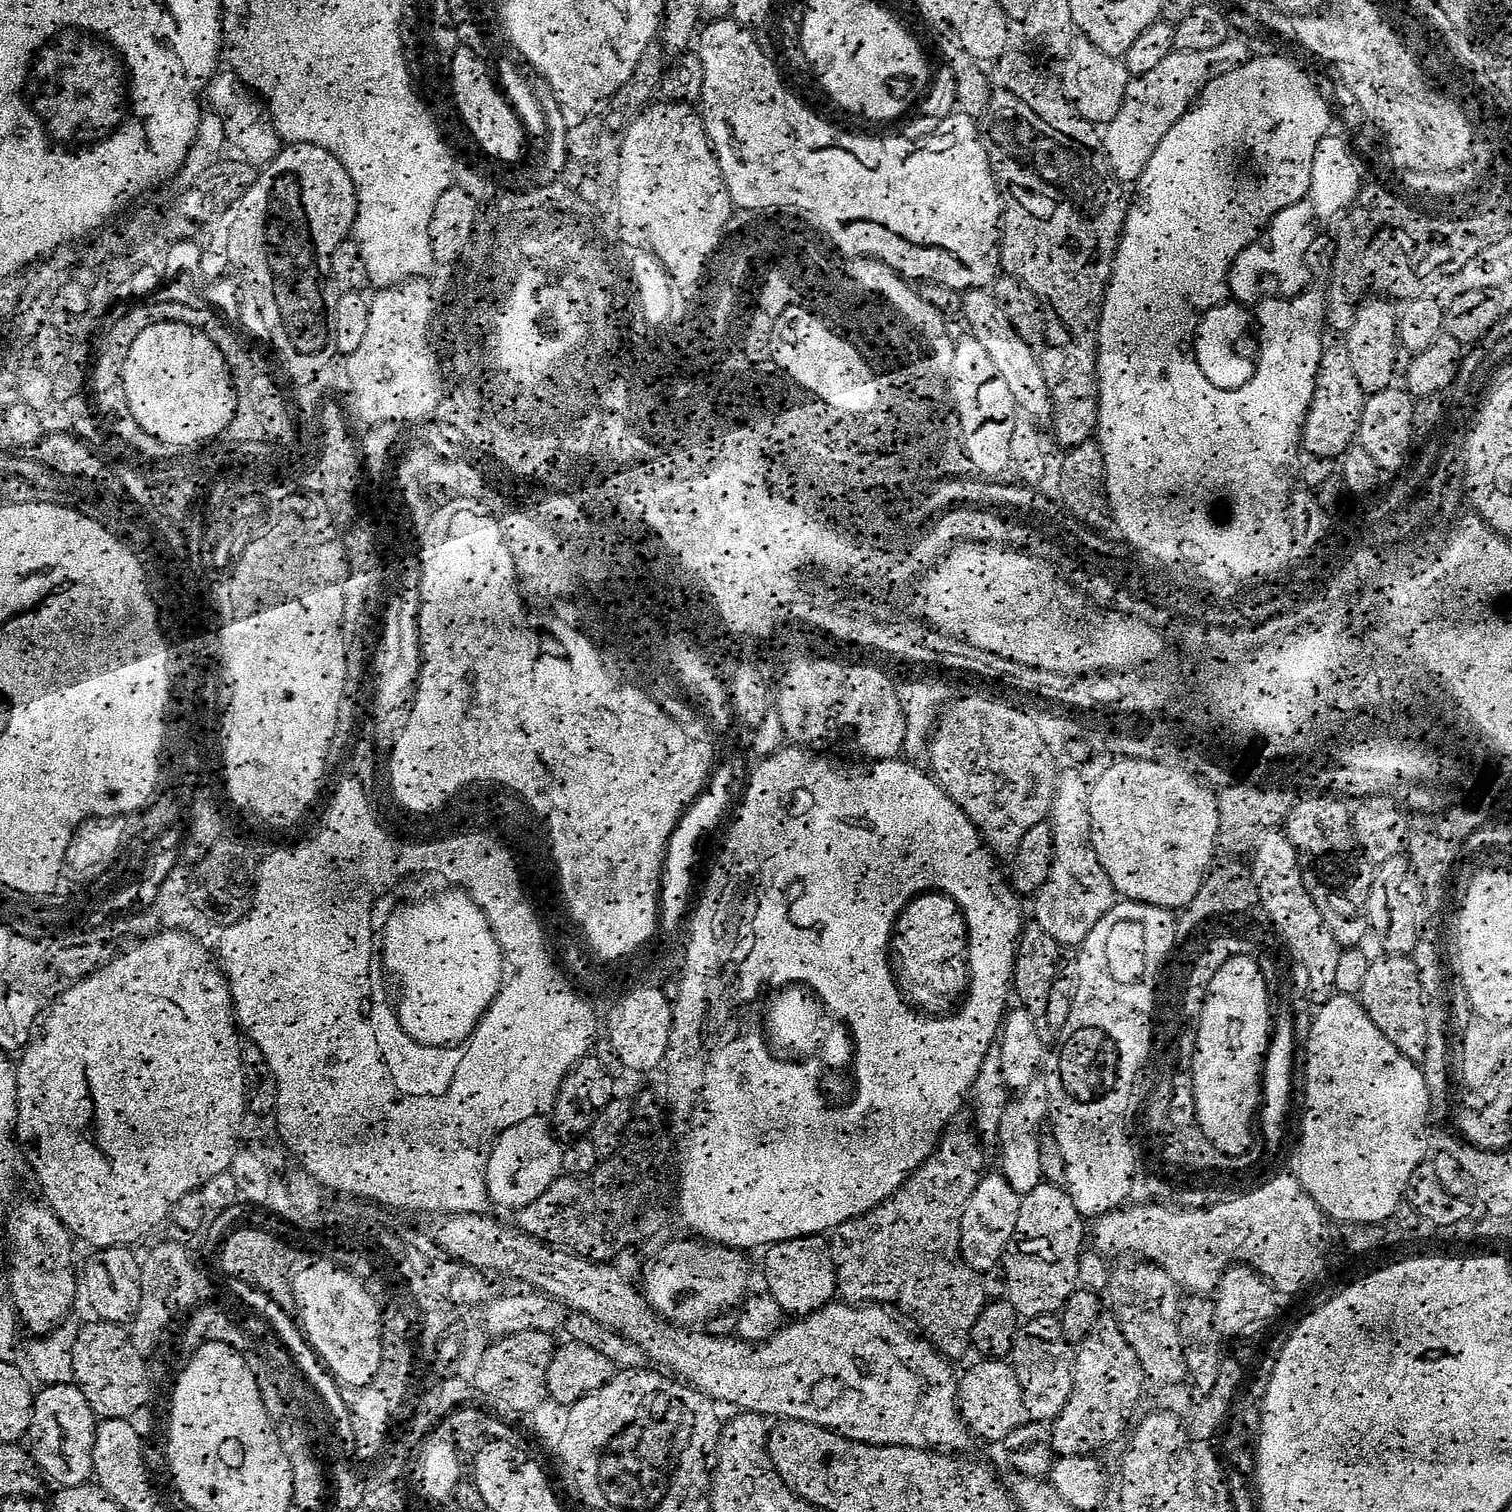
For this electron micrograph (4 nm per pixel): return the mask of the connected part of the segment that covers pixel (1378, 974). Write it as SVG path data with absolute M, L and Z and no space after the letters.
M1380 954L1369 959L1366 978L1362 982L1362 990L1358 993L1360 1005L1366 1010L1370 1022L1398 1046L1406 1058L1420 1062L1424 1059L1428 1046L1428 1027L1430 1009L1424 1005L1426 995L1419 972L1411 955L1394 956Z

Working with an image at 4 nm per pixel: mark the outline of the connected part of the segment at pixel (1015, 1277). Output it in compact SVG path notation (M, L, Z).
M1042 1182L1034 1186L1034 1190L1021 1195L1018 1222L1014 1222L1014 1234L1009 1238L1002 1257L1002 1273L1007 1288L1006 1299L1014 1306L1017 1317L1031 1318L1059 1313L1070 1298L1070 1294L1076 1291L1078 1258L1085 1247L1084 1224L1085 1217L1081 1216L1061 1185Z

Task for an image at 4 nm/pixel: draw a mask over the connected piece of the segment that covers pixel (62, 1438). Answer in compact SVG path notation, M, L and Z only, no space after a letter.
M75 1382L45 1384L35 1393L26 1444L37 1468L47 1479L49 1476L53 1480L53 1485L69 1488L89 1483L97 1423L98 1418L93 1414L90 1402L86 1402L86 1394L82 1394Z

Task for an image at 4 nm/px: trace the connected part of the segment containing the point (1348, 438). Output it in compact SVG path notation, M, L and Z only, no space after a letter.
M1343 343L1333 348L1325 347L1316 374L1312 401L1300 430L1303 451L1309 456L1343 456L1357 439L1365 399L1366 394L1362 386L1358 386L1358 377L1354 375L1354 365L1350 362L1347 347Z

